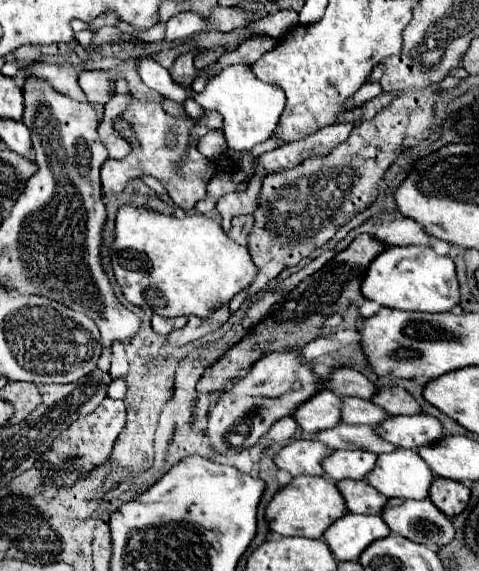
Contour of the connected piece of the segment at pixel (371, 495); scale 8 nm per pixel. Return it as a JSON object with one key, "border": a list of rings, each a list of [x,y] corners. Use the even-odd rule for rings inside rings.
{"border":[[[341,480],[337,482],[337,488],[345,498],[347,510],[355,514],[381,514],[387,504],[387,498],[365,480]]]}

